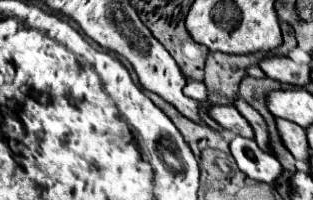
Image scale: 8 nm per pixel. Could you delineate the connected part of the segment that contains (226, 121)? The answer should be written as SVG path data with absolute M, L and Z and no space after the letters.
M211 106L209 114L223 128L227 128L243 138L253 138L253 128L247 124L247 120L243 120L243 116L239 114L239 110L235 106Z

